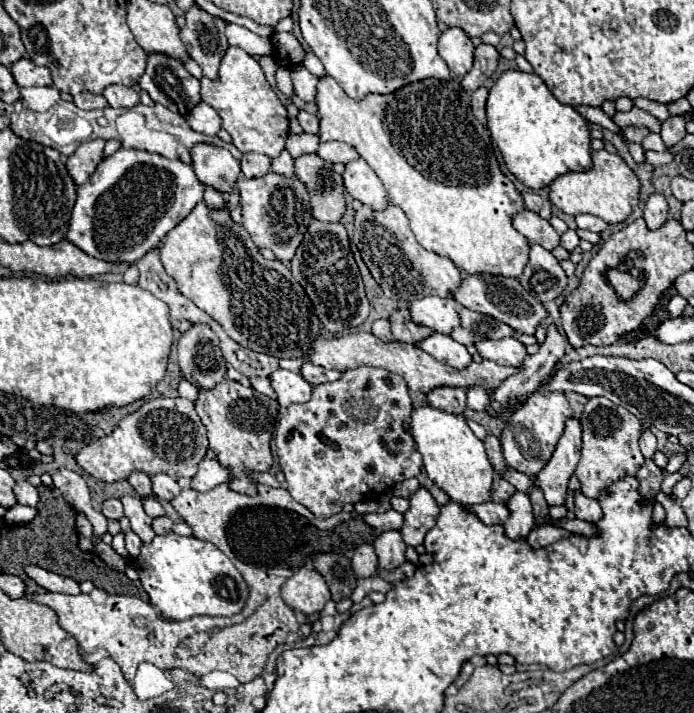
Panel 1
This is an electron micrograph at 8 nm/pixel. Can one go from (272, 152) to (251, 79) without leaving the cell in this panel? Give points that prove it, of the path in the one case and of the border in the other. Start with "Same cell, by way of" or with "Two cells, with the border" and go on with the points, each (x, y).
Same cell, by way of (242, 129)

